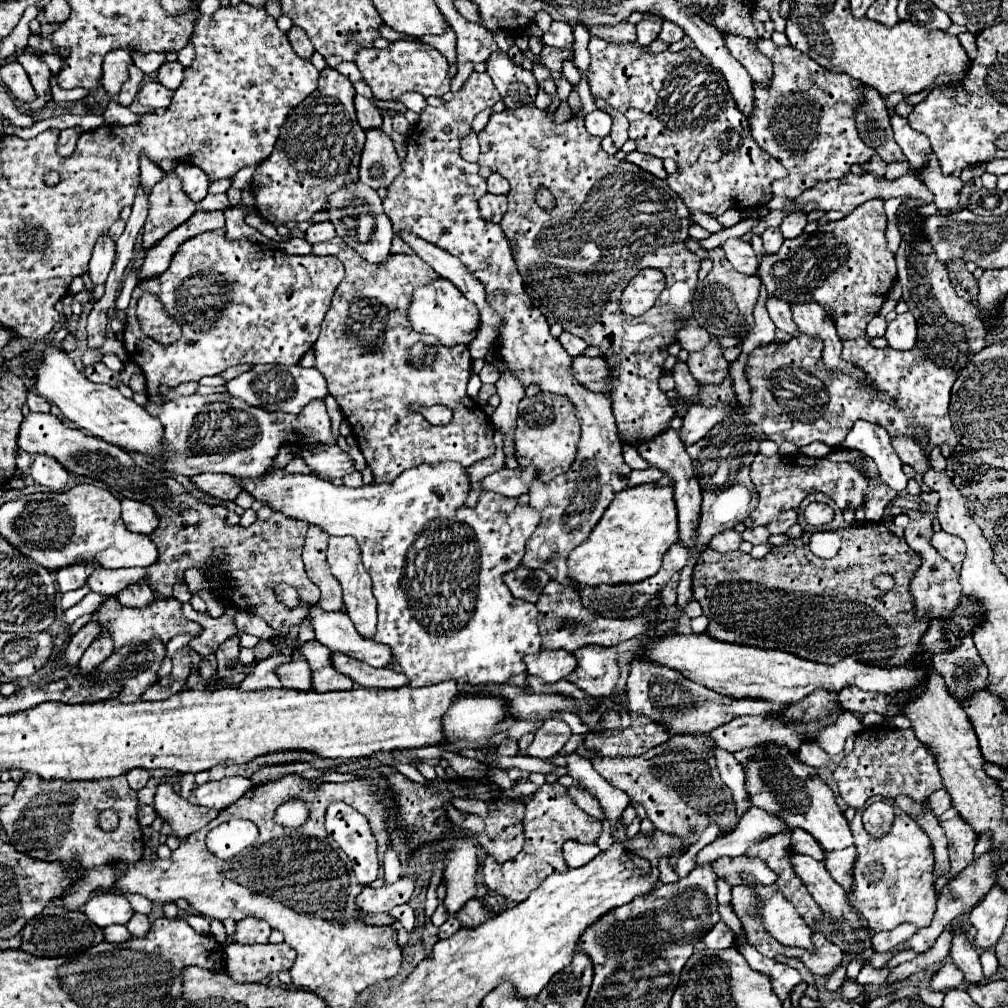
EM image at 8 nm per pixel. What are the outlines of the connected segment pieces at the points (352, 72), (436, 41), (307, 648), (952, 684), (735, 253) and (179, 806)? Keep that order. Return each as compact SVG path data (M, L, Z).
M342 61L342 63L338 63L338 67L336 67L336 69L338 69L342 75L346 75L352 83L362 81L362 73L358 71L358 67L356 67L354 63L348 63L348 61L344 63L344 61Z
M448 27L442 35L436 35L436 37L420 37L424 43L432 45L434 49L438 49L450 63L456 61L456 33Z
M306 641L300 645L300 653L308 661L314 675L314 690L350 691L354 689L354 681L332 667L332 651L318 641Z
M972 635L960 637L954 649L940 653L934 659L934 669L946 679L948 691L956 699L984 689L984 679L988 677L988 669L980 661Z
M728 239L726 243L720 245L726 253L726 259L732 263L734 269L746 275L754 275L758 269L758 259L754 255L754 249L748 241L742 239Z
M160 783L154 795L154 811L168 821L168 825L172 827L172 831L178 837L186 837L192 835L194 831L202 829L206 823L210 823L218 811L208 809L208 807L200 807L200 805L192 805L190 801L182 799L170 785Z

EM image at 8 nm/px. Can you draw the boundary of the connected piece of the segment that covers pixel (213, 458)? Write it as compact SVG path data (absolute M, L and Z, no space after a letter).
M228 393L176 397L164 405L148 401L144 409L164 425L164 443L168 447L164 469L180 475L228 473L236 477L258 477L272 467L282 445L292 443L304 447L312 443L334 443L330 417L320 399L310 401L298 415L270 413L236 397L228 397Z

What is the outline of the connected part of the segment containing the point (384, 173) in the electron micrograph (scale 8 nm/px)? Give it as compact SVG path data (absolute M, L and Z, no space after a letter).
M368 129L360 159L360 181L380 189L388 187L402 171L394 143L382 129Z

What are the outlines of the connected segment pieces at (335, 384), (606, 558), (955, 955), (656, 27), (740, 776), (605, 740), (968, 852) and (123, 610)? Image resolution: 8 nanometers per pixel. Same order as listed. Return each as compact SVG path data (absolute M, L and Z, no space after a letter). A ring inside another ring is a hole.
M330 221L310 225L306 231L306 239L310 241L310 245L318 243L314 245L316 255L334 255L346 267L346 277L334 293L332 307L322 321L322 333L318 341L314 343L314 355L316 355L314 367L326 377L328 391L340 405L346 421L350 423L352 435L356 437L364 459L374 473L374 481L390 483L402 471L418 467L422 463L434 465L434 463L444 463L444 461L458 461L464 467L470 467L472 463L490 457L496 449L492 441L494 427L490 425L490 419L484 415L484 411L480 407L476 409L474 399L466 395L466 385L472 375L472 357L468 353L468 347L466 345L444 347L436 341L436 337L414 331L406 317L406 309L412 301L414 289L436 281L440 275L428 263L424 263L418 255L388 255L380 265L372 265L364 261L346 243L328 241L334 235L336 235L334 225ZM408 403L420 403L424 407L444 405L454 413L452 425L442 425L442 427L430 425L420 413L412 413L406 407Z
M644 483L620 491L604 513L602 521L594 527L588 541L576 547L568 557L568 573L574 583L600 585L600 583L638 583L652 577L660 565L664 553L678 541L678 509L674 505L672 485L660 487L658 483Z
M954 927L952 931L952 947L950 947L950 957L958 969L962 969L964 979L968 983L980 983L982 981L982 965L976 947L966 939L962 927Z
M650 13L648 19L644 19L644 21L640 21L640 23L636 25L636 29L638 29L638 43L640 43L642 47L648 47L652 41L658 39L662 21L664 21L662 17L656 17L656 15Z
M716 749L714 751L716 763L718 763L718 771L722 781L730 787L732 791L732 799L736 803L736 815L738 819L752 807L752 803L748 801L748 791L746 791L746 775L742 765L734 759L732 753L724 751L724 749Z
M634 717L632 725L618 735L590 733L584 737L584 745L604 757L636 757L644 755L648 749L666 743L668 729L658 721L648 721L648 717Z
M956 815L950 821L942 821L940 825L946 831L948 849L950 849L952 869L948 873L948 879L958 877L962 873L962 869L968 867L974 859L974 847L976 847L978 835L974 833L974 829L960 815Z
M112 597L92 617L100 619L102 629L110 631L110 635L116 641L116 649L120 649L126 641L144 641L144 639L150 639L154 635L158 635L164 643L168 643L178 633L196 633L196 635L202 633L202 627L196 621L190 621L182 615L182 605L176 599L156 599L146 609L130 609L130 607L120 605L118 599Z

